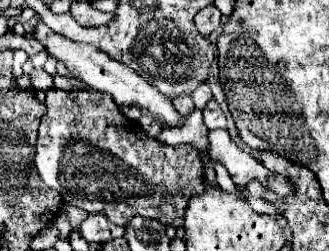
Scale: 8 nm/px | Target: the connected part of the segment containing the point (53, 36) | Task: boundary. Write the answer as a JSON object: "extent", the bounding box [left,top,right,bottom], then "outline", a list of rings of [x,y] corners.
{"extent":[32,22,184,126],"outline":[[[38,22],[32,36],[34,36],[34,40],[38,40],[44,46],[44,50],[48,52],[50,58],[54,58],[66,66],[70,76],[84,80],[90,88],[96,88],[100,92],[108,92],[120,108],[122,106],[138,106],[142,110],[152,112],[158,120],[166,122],[168,126],[184,124],[184,116],[174,108],[174,104],[166,96],[160,96],[160,92],[156,92],[156,88],[152,88],[152,84],[148,84],[148,80],[144,80],[144,76],[132,72],[132,68],[128,68],[126,64],[120,64],[120,60],[112,60],[108,54],[100,52],[96,46],[66,40],[64,36],[52,32],[44,22]]]}

